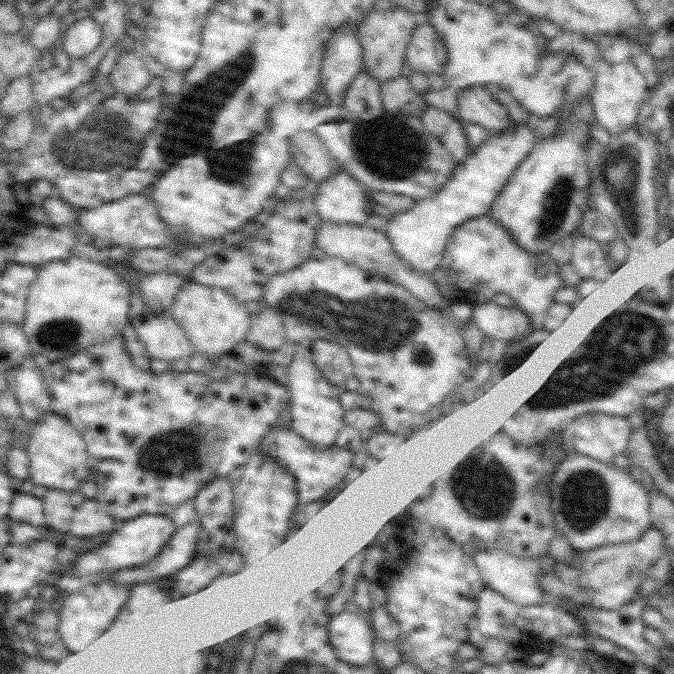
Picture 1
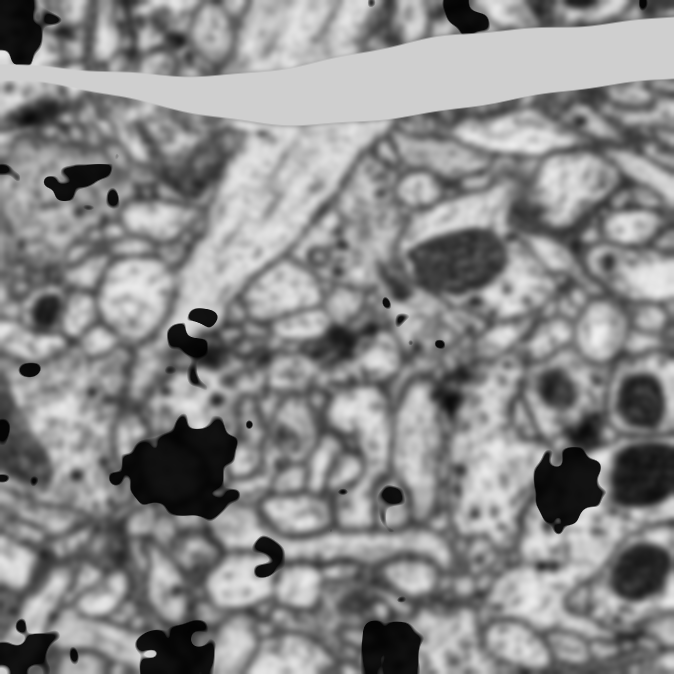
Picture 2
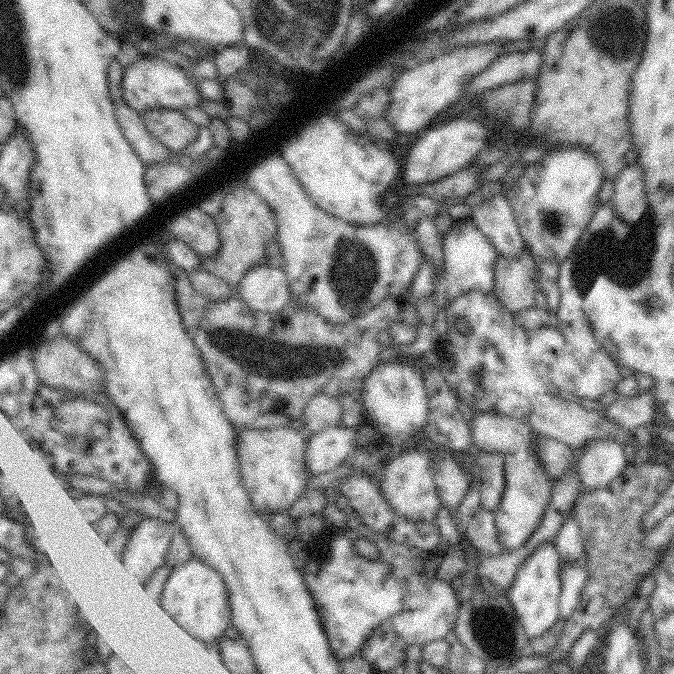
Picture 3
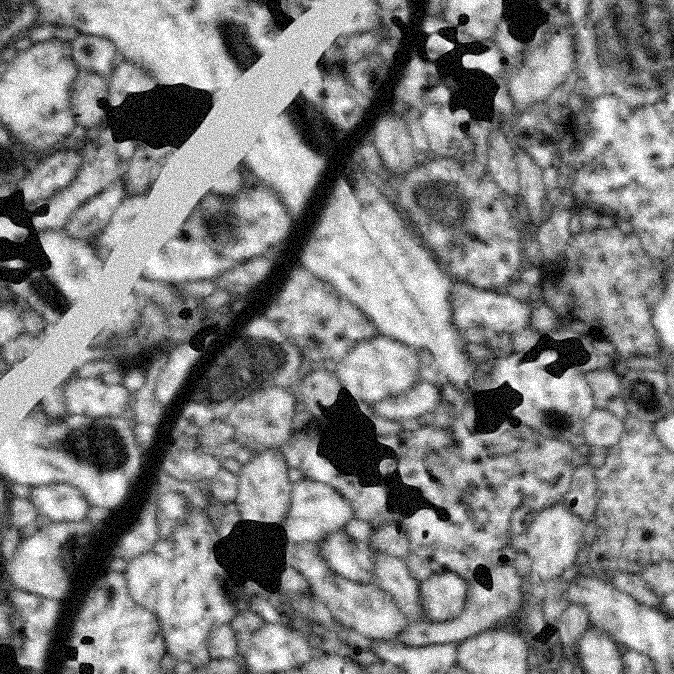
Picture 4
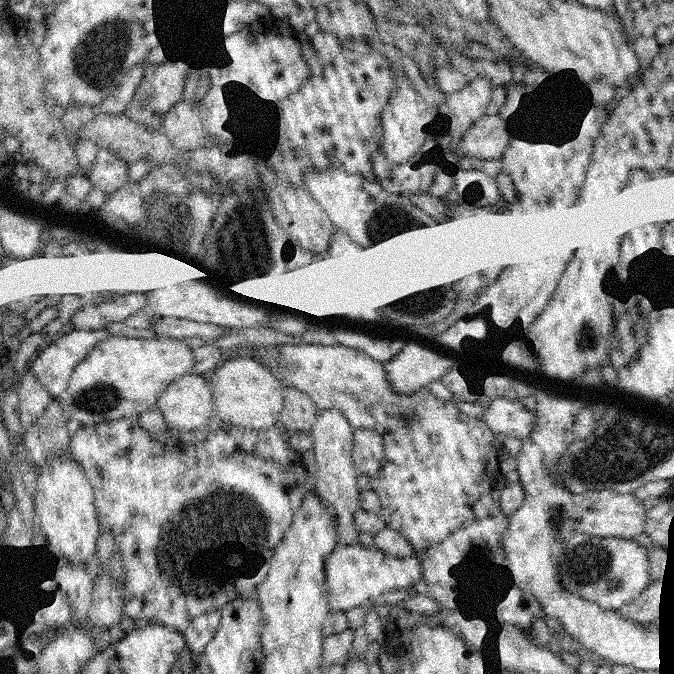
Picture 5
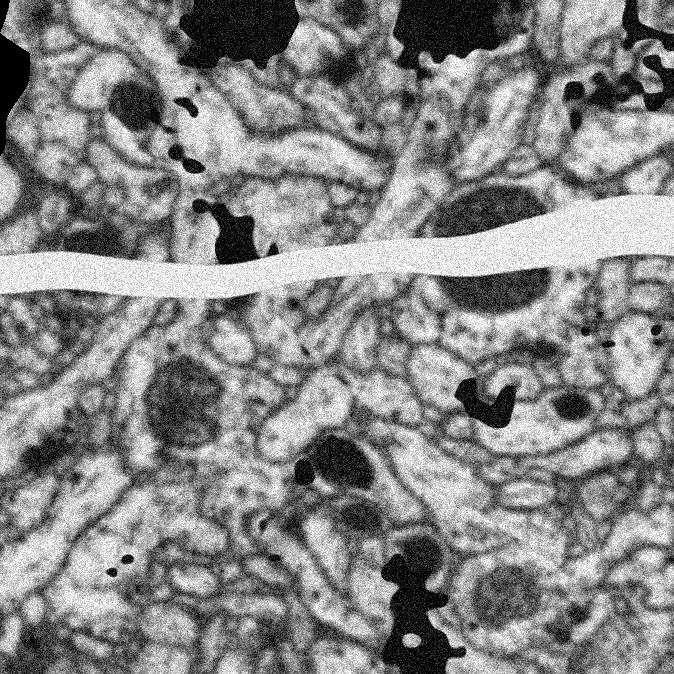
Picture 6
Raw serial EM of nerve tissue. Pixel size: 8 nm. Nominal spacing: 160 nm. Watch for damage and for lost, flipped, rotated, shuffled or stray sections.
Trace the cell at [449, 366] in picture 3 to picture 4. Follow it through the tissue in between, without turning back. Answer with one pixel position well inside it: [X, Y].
[187, 581]

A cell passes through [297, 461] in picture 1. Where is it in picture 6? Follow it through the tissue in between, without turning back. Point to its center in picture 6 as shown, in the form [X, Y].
[178, 413]

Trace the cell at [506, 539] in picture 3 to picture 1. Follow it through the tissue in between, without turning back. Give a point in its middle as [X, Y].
[137, 541]

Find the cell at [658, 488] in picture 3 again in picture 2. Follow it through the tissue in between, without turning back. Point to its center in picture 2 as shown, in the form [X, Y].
[321, 624]

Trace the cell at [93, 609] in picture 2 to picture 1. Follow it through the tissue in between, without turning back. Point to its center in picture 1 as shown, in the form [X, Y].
[23, 566]

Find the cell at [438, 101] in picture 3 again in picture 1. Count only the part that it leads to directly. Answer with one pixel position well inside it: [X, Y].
[503, 323]

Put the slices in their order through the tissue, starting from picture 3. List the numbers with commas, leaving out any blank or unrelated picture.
3, 2, 4, 1, 5, 6

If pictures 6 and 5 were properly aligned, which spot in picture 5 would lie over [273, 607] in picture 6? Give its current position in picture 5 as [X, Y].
[377, 168]

